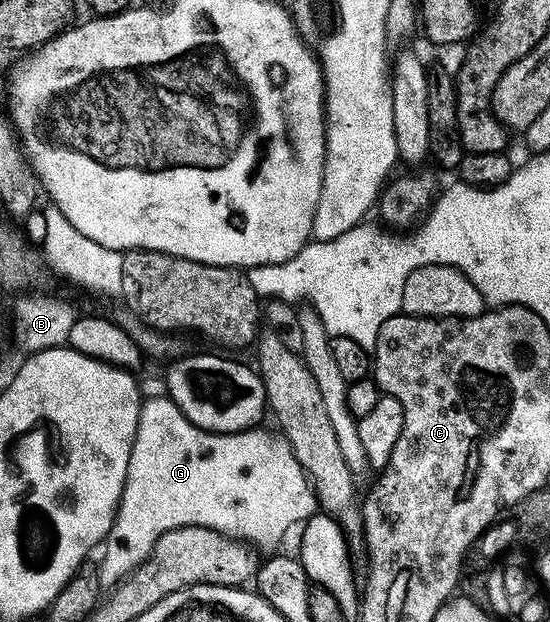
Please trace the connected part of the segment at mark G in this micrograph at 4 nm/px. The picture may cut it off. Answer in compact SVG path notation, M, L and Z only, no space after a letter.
M160 395L148 401L146 398L139 407L137 435L129 455L129 471L119 510L102 546L103 558L97 564L100 586L118 585L153 551L157 539L174 529L190 525L216 529L226 537L263 550L273 548L283 533L314 514L317 509L315 492L311 490L303 468L285 438L272 433L262 433L259 427L241 433L210 433L189 423L170 397Z

